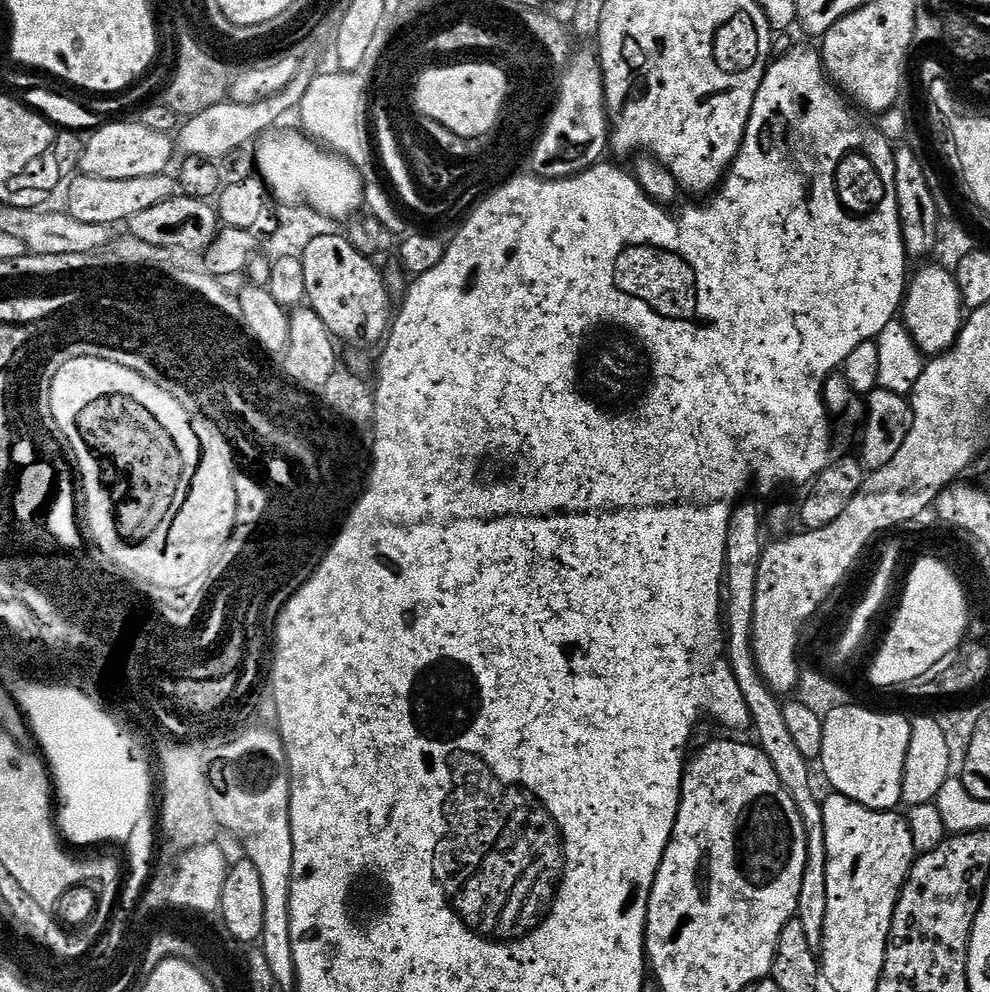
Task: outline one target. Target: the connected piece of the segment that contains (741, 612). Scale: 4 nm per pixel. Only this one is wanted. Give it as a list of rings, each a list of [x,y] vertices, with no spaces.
[[[748,500],[739,501],[728,523],[725,554],[724,583],[724,625],[725,651],[731,672],[737,679],[742,698],[751,714],[752,728],[756,732],[757,745],[763,750],[774,766],[786,794],[790,794],[794,806],[798,806],[802,818],[802,830],[806,834],[806,870],[802,870],[802,890],[798,890],[798,910],[795,919],[802,922],[806,939],[812,949],[819,949],[824,941],[826,922],[826,826],[822,818],[823,804],[813,799],[810,790],[810,772],[813,765],[798,751],[787,729],[785,714],[779,697],[769,688],[757,669],[752,650],[752,628],[754,598],[757,594],[757,570],[763,556],[764,541],[760,538],[760,510],[757,504]]]

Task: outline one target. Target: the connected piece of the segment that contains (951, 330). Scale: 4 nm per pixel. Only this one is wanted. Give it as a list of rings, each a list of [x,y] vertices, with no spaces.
[[[928,264],[920,273],[911,277],[904,293],[902,323],[908,328],[920,351],[929,357],[948,351],[960,334],[960,327],[966,319],[964,300],[960,297],[958,282],[951,271]]]

